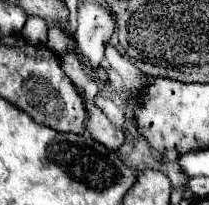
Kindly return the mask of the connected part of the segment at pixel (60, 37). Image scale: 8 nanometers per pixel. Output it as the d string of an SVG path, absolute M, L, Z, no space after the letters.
M57 26L48 29L48 40L46 46L58 55L65 54L69 46L69 37Z

